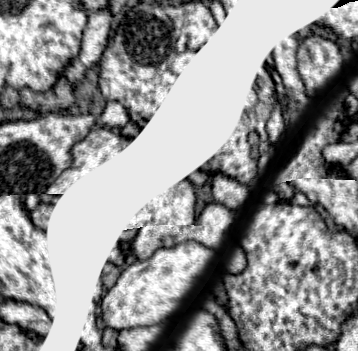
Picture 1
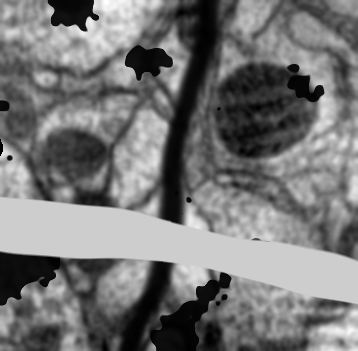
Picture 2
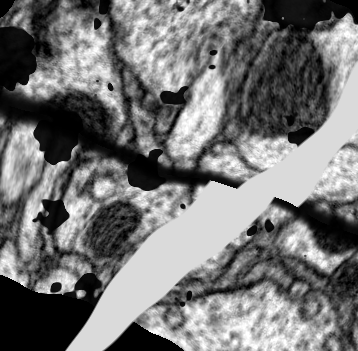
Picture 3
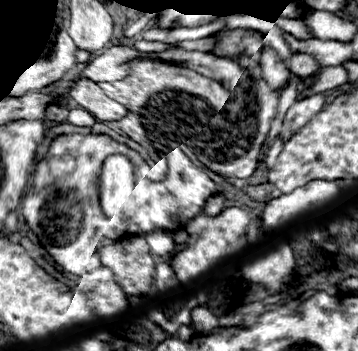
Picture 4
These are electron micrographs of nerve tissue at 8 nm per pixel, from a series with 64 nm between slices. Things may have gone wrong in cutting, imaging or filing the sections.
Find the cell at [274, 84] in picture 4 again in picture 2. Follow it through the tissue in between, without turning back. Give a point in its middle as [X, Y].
[328, 140]

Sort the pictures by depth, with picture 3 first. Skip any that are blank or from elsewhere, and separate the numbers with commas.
3, 1, 2, 4

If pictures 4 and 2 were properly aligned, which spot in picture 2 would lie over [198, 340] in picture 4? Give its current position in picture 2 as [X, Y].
[39, 192]

